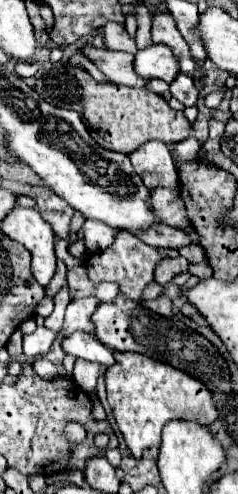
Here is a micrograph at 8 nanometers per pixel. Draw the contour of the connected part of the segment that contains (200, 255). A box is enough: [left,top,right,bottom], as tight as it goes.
[178,244,208,264]

